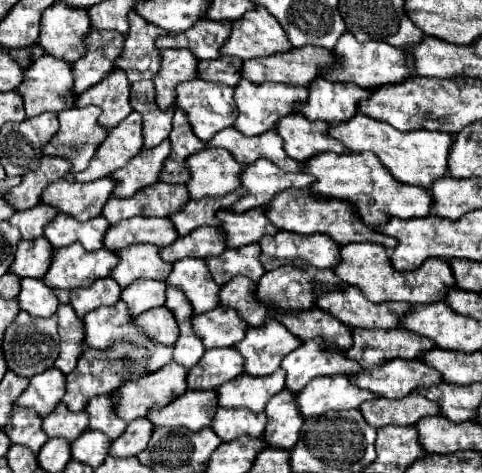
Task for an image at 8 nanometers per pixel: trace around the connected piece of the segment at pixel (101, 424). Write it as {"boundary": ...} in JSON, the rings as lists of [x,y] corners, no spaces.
{"boundary":[[[97,396],[97,398],[89,400],[89,404],[85,406],[85,412],[89,414],[91,430],[99,430],[105,436],[109,436],[111,440],[115,440],[123,434],[125,422],[117,420],[117,416],[113,416],[113,408],[109,408],[107,396]]]}

